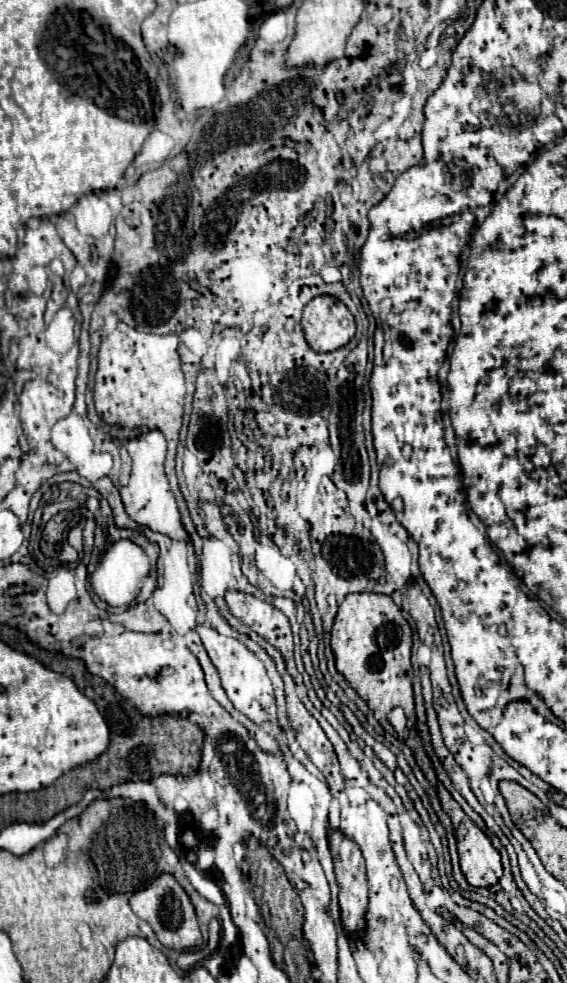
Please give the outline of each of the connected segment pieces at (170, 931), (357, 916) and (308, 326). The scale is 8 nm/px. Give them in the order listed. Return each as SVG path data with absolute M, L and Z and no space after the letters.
M160 875L160 879L154 879L152 887L132 895L130 905L132 905L132 911L140 919L144 919L152 925L154 933L158 935L158 941L164 947L184 949L184 947L202 945L202 935L198 929L198 921L196 921L196 913L194 913L194 907L190 903L190 897L186 895L186 891L178 885L178 881L172 875Z
M330 829L328 831L330 839L330 853L334 857L334 871L336 871L336 881L340 887L340 913L342 913L342 927L350 931L352 935L358 935L364 929L364 913L368 905L368 887L366 887L366 867L364 867L364 857L360 847L348 839L342 831Z
M318 295L304 307L302 327L308 345L318 353L344 347L356 333L350 309L330 295Z

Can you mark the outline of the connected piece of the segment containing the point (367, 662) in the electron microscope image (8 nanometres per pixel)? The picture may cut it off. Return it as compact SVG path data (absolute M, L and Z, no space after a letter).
M352 593L338 607L338 615L332 627L332 651L336 657L336 669L356 689L356 693L368 703L374 717L382 725L390 725L386 715L394 707L414 711L412 693L412 629L404 619L400 607L380 593Z

